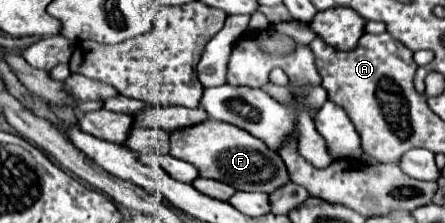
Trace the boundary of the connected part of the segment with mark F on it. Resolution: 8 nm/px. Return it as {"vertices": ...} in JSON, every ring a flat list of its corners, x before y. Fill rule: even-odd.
{"vertices":[[206,119,196,127,172,133,170,155,188,163,196,163,196,167,200,169,200,177,232,183,238,191,272,193,290,181,286,165,276,151,268,149,264,141,250,135,248,131,222,121]]}

